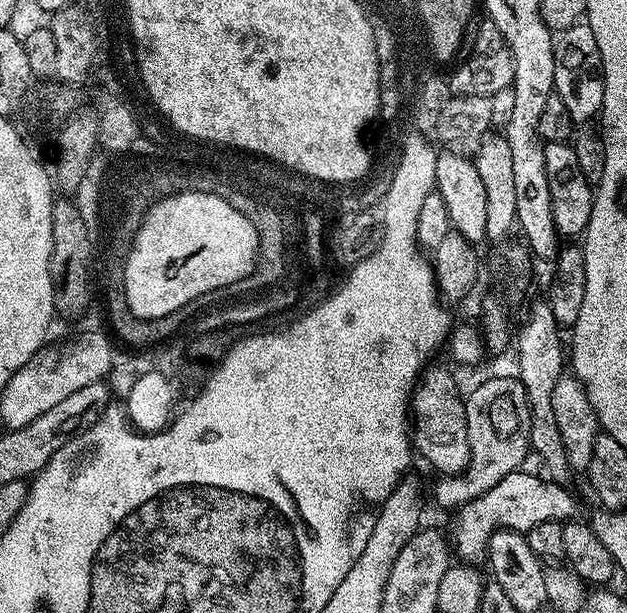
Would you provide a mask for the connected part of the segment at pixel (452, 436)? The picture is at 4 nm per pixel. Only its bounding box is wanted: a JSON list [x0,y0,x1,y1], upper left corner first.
[408,365,470,475]

